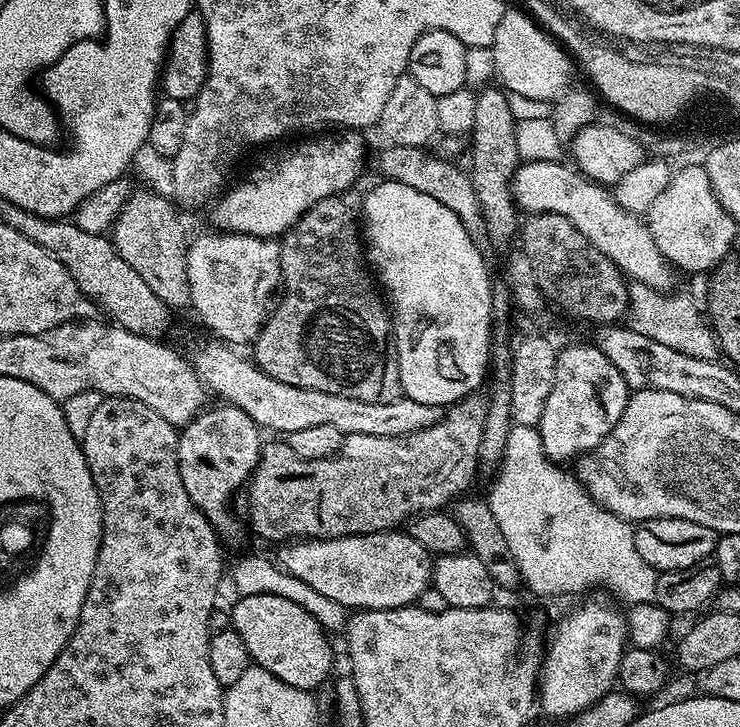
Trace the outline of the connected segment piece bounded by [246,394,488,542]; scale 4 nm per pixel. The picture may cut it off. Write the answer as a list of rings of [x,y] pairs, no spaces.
[[[473,394],[467,396],[459,404],[449,407],[444,413],[444,419],[426,430],[418,430],[414,434],[395,436],[394,438],[378,438],[378,434],[350,434],[344,438],[338,454],[321,460],[303,460],[290,450],[287,442],[280,444],[265,443],[260,449],[260,460],[256,463],[256,469],[252,471],[252,478],[246,485],[248,492],[248,520],[252,528],[264,540],[276,540],[275,542],[292,542],[297,538],[310,540],[333,540],[339,536],[361,536],[371,532],[386,532],[399,529],[407,525],[413,516],[421,516],[424,512],[435,512],[451,505],[472,484],[476,476],[476,468],[481,467],[478,446],[482,446],[482,430],[486,422],[486,410],[488,409],[488,398],[484,394]]]

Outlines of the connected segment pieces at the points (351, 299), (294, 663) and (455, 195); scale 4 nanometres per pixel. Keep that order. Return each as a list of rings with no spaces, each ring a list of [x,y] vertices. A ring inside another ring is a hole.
[[[331,196],[325,200],[320,200],[314,206],[310,206],[310,210],[306,210],[306,214],[302,214],[302,218],[298,218],[298,222],[294,222],[294,226],[284,233],[279,245],[282,295],[272,311],[268,313],[268,320],[251,345],[250,356],[254,363],[270,378],[278,378],[278,382],[286,382],[290,386],[302,386],[310,390],[326,390],[326,394],[343,394],[345,398],[358,398],[358,402],[394,402],[401,399],[396,345],[392,334],[392,317],[373,277],[370,275],[370,268],[366,263],[366,252],[362,247],[362,236],[358,231],[357,217],[356,220],[352,217],[352,212],[348,209],[348,204],[344,198]]]
[[[246,595],[237,601],[230,624],[246,644],[249,659],[287,685],[315,691],[332,668],[332,650],[320,623],[304,607],[278,595]]]
[[[388,144],[377,154],[376,168],[381,172],[379,175],[383,179],[402,182],[402,186],[414,186],[414,190],[422,194],[430,194],[430,198],[442,202],[442,206],[454,210],[454,214],[458,214],[462,226],[466,226],[470,235],[473,238],[479,237],[484,232],[484,219],[474,194],[471,175],[465,169],[463,172],[462,169],[455,168],[454,165],[428,151],[432,150],[427,147],[415,148],[414,146]]]

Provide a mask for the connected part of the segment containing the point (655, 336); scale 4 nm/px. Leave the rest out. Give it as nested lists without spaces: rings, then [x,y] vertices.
[[[633,283],[629,287],[628,324],[638,334],[659,342],[662,346],[678,350],[680,353],[689,354],[694,358],[715,360],[719,355],[719,347],[711,327],[704,321],[695,302],[684,294],[675,292],[658,292],[645,284]]]

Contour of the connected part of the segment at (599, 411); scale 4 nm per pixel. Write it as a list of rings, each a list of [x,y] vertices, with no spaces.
[[[595,343],[572,344],[569,348],[561,347],[556,353],[556,385],[550,390],[550,398],[546,398],[546,410],[542,410],[542,418],[539,422],[540,437],[544,453],[553,462],[571,461],[586,452],[592,452],[618,426],[618,418],[622,418],[622,410],[626,410],[626,402],[630,395],[630,389],[626,378],[618,374],[614,362],[602,354]]]

